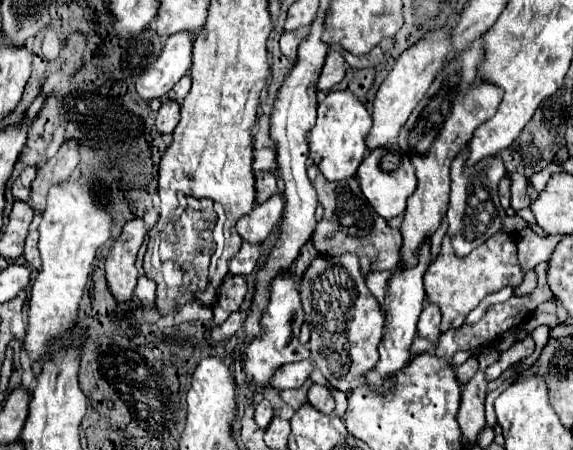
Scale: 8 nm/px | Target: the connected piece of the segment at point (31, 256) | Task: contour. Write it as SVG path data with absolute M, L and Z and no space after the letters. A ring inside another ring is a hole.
M37 214L31 222L31 228L29 228L29 236L27 236L27 242L25 242L25 260L33 266L33 268L41 268L41 256L39 256L39 250L37 250L37 226L39 226L39 220L41 216Z

